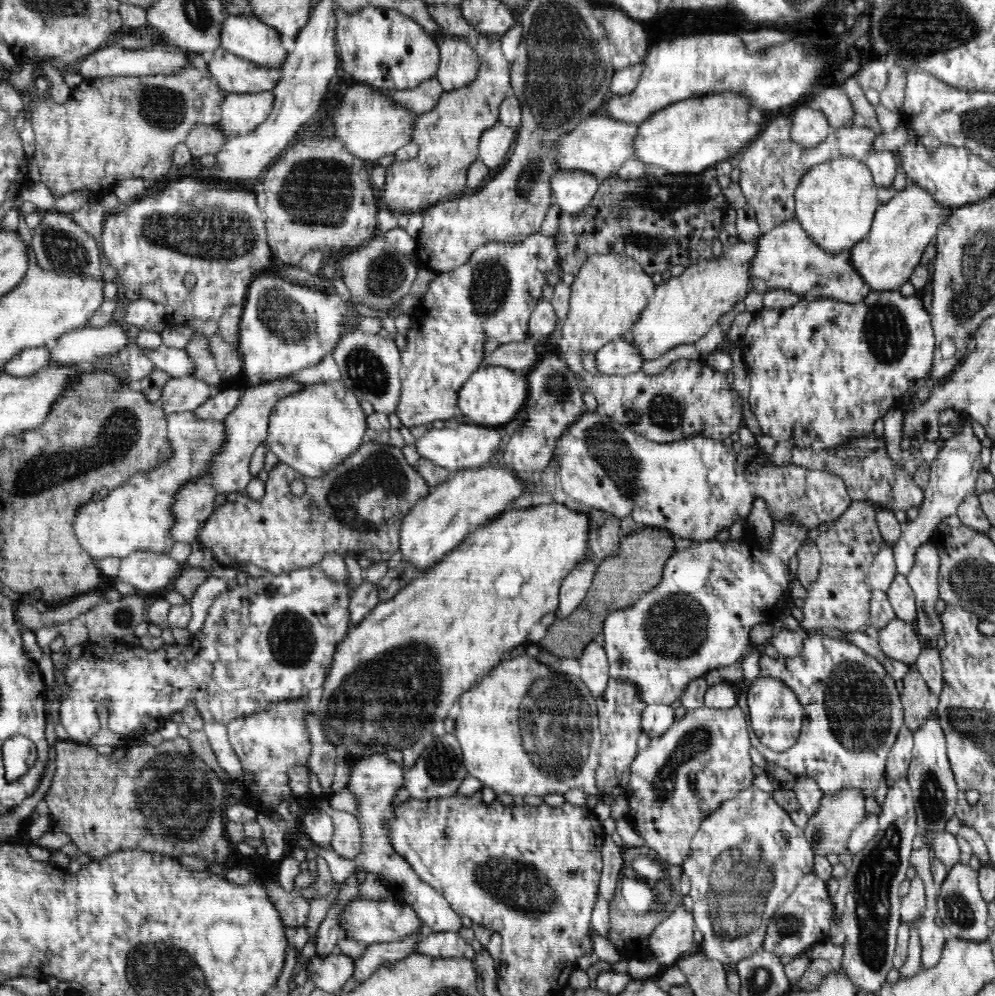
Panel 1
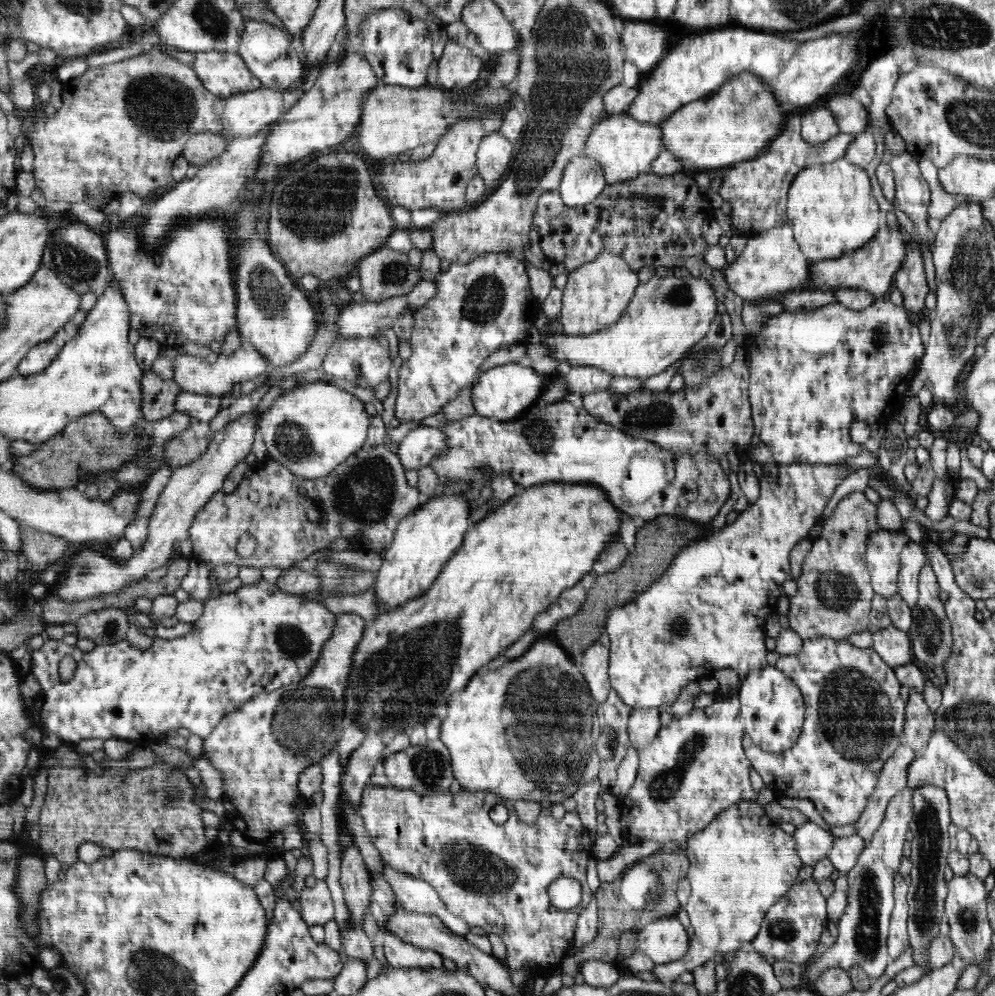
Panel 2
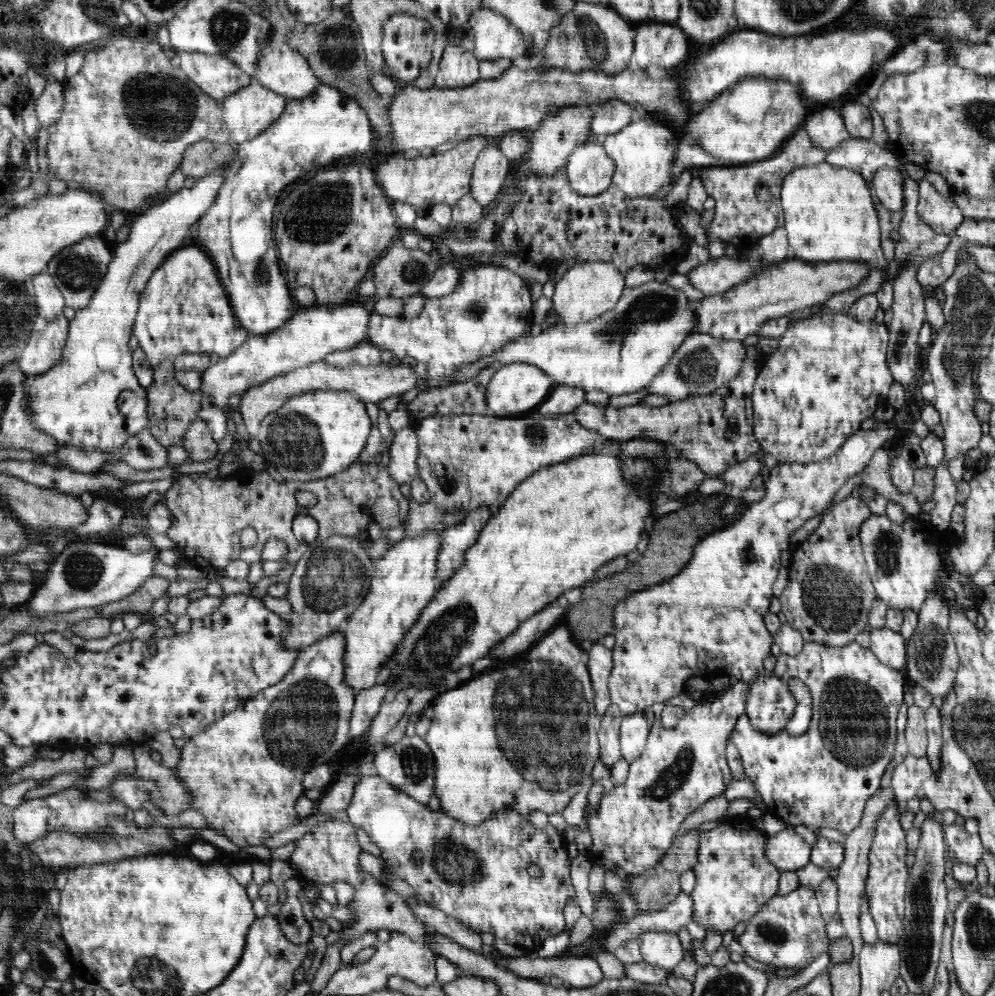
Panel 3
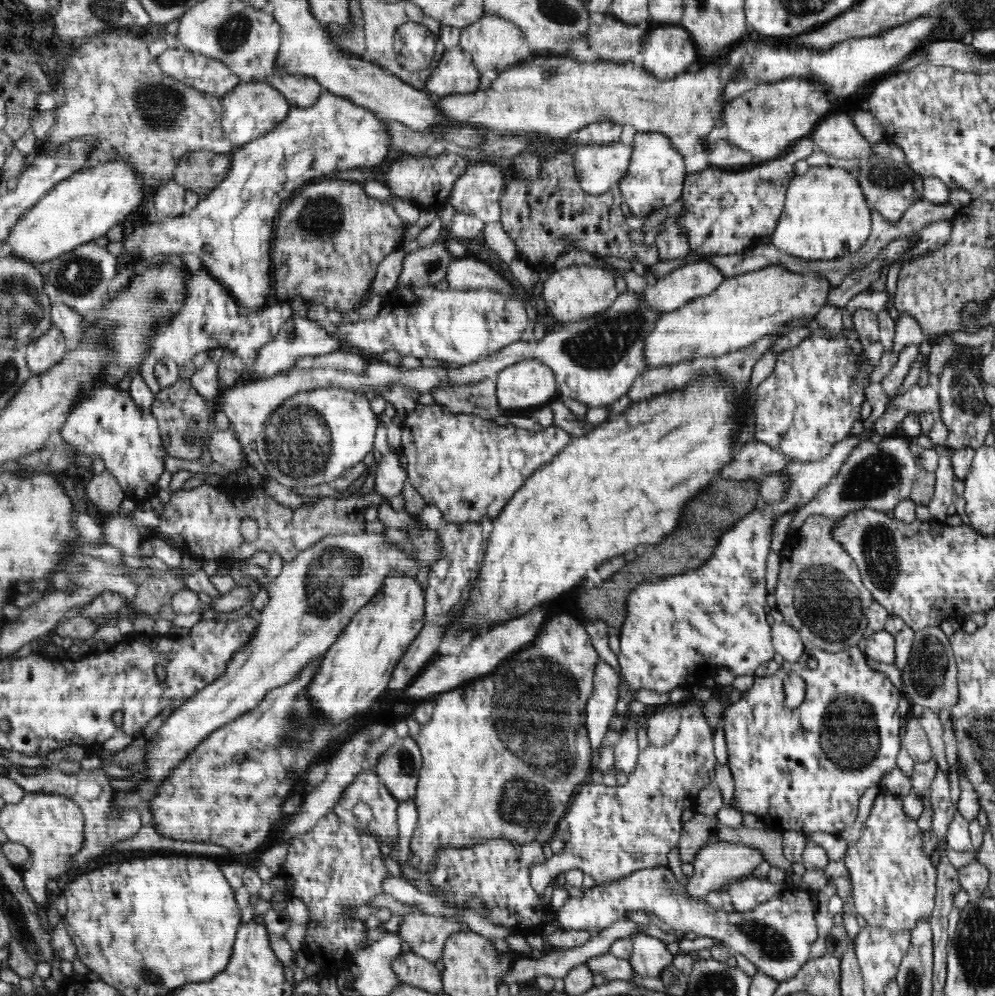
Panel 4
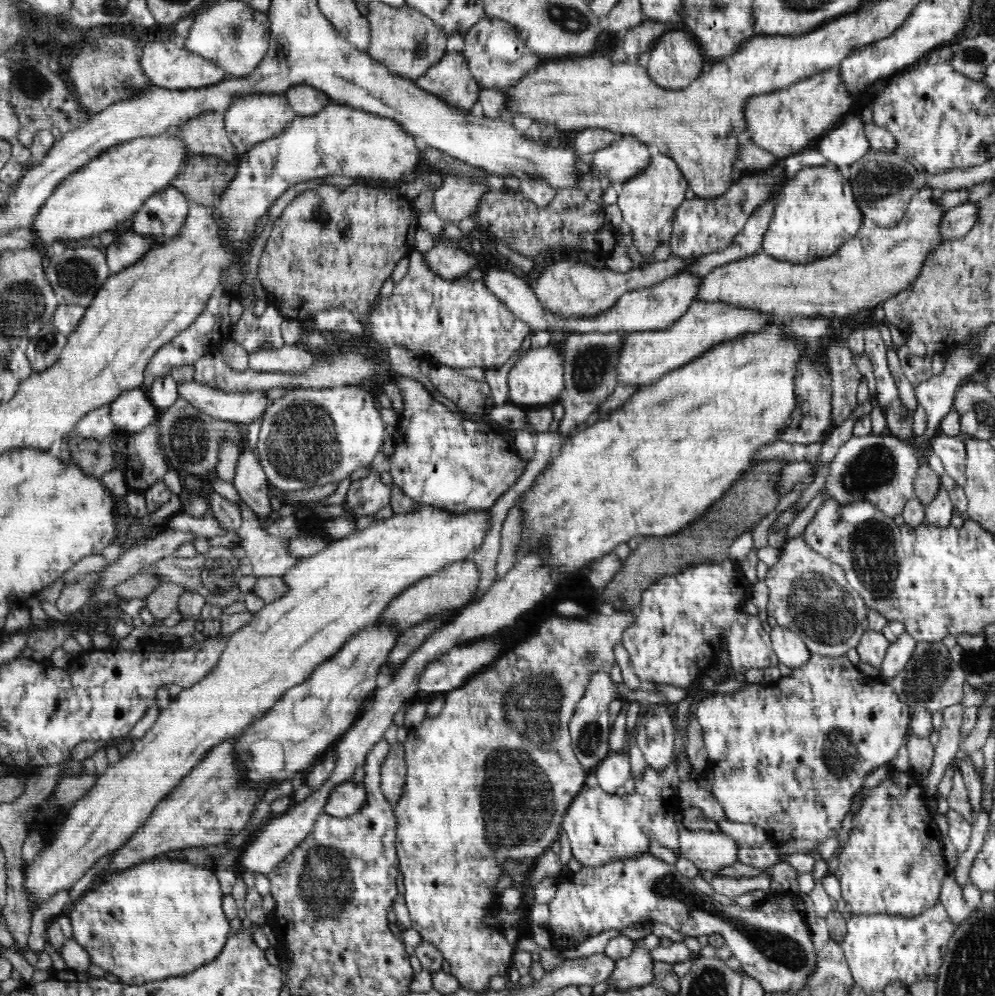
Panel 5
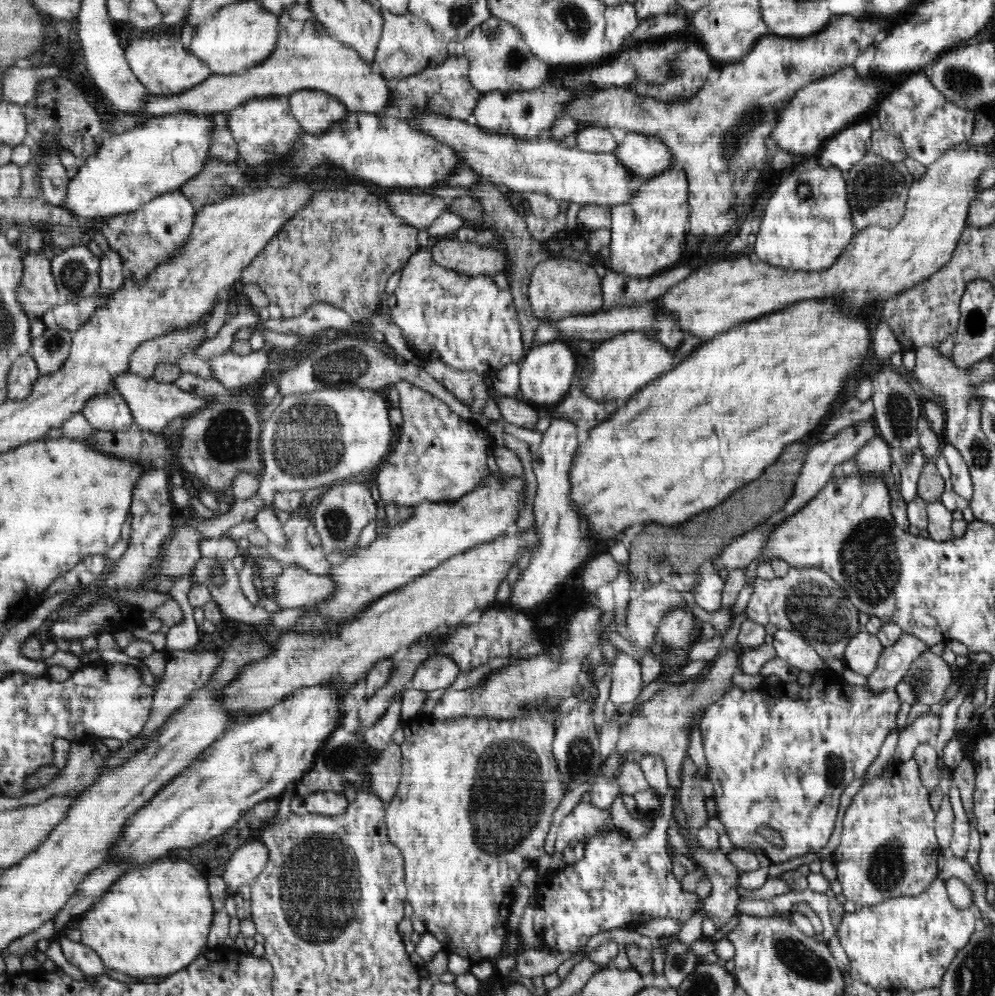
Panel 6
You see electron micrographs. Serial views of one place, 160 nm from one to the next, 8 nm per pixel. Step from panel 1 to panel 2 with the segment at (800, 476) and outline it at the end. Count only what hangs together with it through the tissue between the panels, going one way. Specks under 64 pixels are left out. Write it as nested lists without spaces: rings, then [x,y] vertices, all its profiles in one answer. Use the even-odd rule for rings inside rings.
[[[573,400],[546,404],[541,408],[532,405],[515,420],[499,421],[474,414],[444,423],[439,429],[445,436],[446,452],[436,456],[429,466],[434,469],[440,484],[467,480],[480,489],[488,480],[488,475],[481,472],[481,467],[485,465],[493,467],[492,480],[498,474],[511,476],[520,489],[542,483],[594,484],[604,489],[606,497],[622,514],[640,516],[646,522],[660,515],[672,515],[708,524],[730,494],[730,481],[726,479],[718,459],[708,457],[706,453],[694,456],[664,450],[656,443],[600,422],[581,403]]]

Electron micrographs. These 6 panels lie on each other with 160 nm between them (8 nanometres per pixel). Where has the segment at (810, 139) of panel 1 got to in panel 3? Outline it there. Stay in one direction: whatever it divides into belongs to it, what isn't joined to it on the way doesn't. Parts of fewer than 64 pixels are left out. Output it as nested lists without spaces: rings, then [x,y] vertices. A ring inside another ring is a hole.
[[[837,108],[826,109],[820,114],[810,114],[806,119],[804,128],[811,142],[826,152],[834,151],[845,140],[851,138]]]

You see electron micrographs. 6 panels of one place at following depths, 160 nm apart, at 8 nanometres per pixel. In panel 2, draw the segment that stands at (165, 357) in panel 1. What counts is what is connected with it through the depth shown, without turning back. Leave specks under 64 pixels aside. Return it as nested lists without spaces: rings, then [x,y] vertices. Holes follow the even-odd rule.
[[[244,343],[239,350],[230,356],[220,355],[214,364],[206,363],[193,355],[178,355],[168,352],[168,356],[175,364],[174,380],[184,390],[198,395],[222,397],[231,394],[236,384],[252,380],[269,371],[269,363],[257,352],[252,345]]]

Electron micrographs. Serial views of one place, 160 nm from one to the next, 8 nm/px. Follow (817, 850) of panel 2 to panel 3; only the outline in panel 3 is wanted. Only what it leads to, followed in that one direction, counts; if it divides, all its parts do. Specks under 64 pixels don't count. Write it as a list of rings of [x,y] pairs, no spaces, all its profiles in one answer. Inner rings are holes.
[[[794,827],[778,832],[776,836],[766,838],[764,854],[766,859],[776,866],[778,871],[796,871],[810,864],[812,846],[808,845],[800,835],[794,833]]]

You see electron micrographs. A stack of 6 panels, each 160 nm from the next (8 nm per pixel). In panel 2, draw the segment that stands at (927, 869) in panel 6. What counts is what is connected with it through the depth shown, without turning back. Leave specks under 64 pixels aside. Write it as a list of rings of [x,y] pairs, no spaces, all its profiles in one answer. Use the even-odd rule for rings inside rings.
[[[896,874],[894,878],[894,898],[895,905],[890,917],[888,936],[888,953],[891,961],[896,960],[908,945],[907,918],[909,915],[909,906],[907,903],[906,882],[902,874]]]

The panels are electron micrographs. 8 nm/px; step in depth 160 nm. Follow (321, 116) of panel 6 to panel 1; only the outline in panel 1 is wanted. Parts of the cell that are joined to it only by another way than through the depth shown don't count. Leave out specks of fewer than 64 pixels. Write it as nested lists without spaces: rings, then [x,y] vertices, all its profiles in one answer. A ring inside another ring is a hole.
[[[229,15],[220,30],[220,46],[264,68],[282,67],[288,54],[280,33],[256,16]]]

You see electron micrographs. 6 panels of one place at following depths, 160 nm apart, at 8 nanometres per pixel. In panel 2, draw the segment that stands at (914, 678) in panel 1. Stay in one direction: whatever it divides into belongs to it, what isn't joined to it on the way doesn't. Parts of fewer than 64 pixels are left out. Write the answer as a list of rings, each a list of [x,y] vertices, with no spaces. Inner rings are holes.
[[[911,690],[905,706],[904,742],[917,754],[931,739],[934,715],[930,712],[924,697],[917,690]]]

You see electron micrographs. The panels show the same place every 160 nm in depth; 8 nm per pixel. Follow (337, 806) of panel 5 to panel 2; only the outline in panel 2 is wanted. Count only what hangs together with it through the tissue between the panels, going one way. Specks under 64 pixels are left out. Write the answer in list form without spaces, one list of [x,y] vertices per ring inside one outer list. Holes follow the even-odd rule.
[[[376,783],[368,784],[362,791],[362,806],[360,806],[360,815],[362,816],[366,831],[370,834],[372,843],[376,846],[376,849],[380,852],[381,858],[392,867],[392,869],[402,873],[404,875],[410,875],[412,877],[424,880],[424,882],[430,884],[430,886],[436,889],[442,902],[446,905],[446,908],[452,911],[456,916],[464,919],[470,927],[480,926],[484,928],[487,933],[496,934],[502,938],[504,945],[506,945],[507,957],[504,962],[506,969],[510,971],[510,975],[514,971],[522,968],[523,964],[531,966],[533,976],[539,974],[547,974],[548,978],[555,974],[558,964],[562,964],[566,960],[566,956],[572,946],[574,947],[574,935],[576,930],[576,920],[578,914],[582,912],[582,908],[586,908],[590,902],[592,891],[587,884],[588,874],[588,860],[590,858],[595,859],[594,846],[591,846],[588,829],[582,825],[580,815],[578,812],[567,813],[558,822],[552,817],[550,808],[542,808],[537,822],[532,825],[528,825],[526,820],[522,820],[517,816],[513,802],[503,797],[492,795],[491,792],[470,792],[469,790],[460,789],[457,793],[444,793],[444,795],[431,795],[431,796],[419,796],[414,791],[403,791],[394,788],[392,785],[386,785],[384,787],[377,785]],[[496,805],[504,805],[508,809],[508,819],[504,824],[495,824],[490,818],[490,810]],[[561,877],[572,878],[576,880],[582,889],[582,898],[580,902],[574,907],[569,909],[560,909],[550,904],[550,897],[547,893],[547,888]]]

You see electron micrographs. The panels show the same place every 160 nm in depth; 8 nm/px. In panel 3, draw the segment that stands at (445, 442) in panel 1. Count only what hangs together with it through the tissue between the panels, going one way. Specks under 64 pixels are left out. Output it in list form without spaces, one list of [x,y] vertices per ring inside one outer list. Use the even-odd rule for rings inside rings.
[[[413,425],[398,431],[390,444],[388,473],[399,485],[411,483],[417,477],[418,460],[417,436]]]

